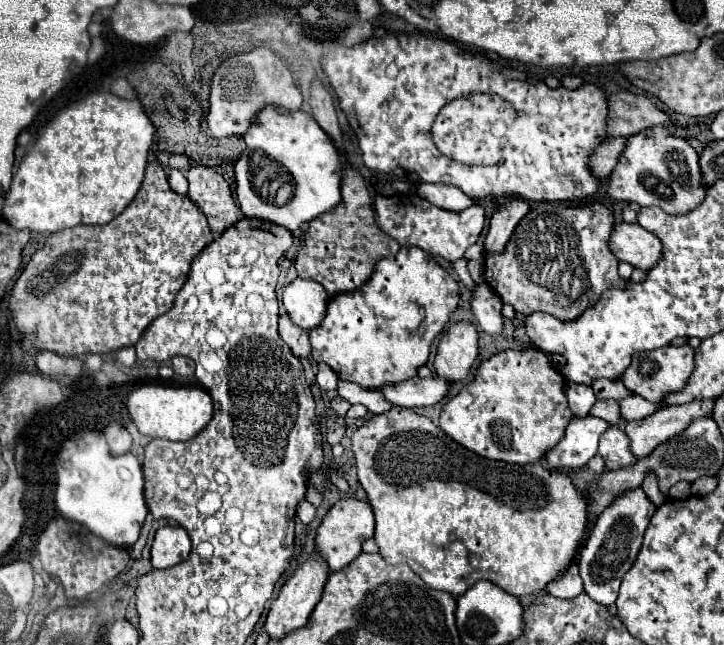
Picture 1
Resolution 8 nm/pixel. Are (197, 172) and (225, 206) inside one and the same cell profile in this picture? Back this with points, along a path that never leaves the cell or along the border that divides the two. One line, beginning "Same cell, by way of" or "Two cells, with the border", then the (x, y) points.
Same cell, by way of (197, 181)

